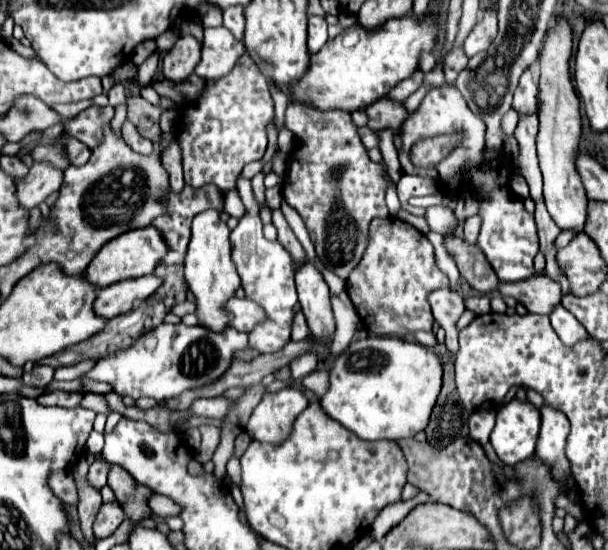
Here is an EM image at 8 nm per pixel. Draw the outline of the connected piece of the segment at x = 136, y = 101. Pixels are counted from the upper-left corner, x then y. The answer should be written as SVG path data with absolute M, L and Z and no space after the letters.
M126 89L126 105L128 105L128 121L132 121L138 129L138 133L146 139L150 139L152 143L160 143L162 141L162 131L160 131L160 107L150 105L146 99L142 97L132 97L130 91Z

